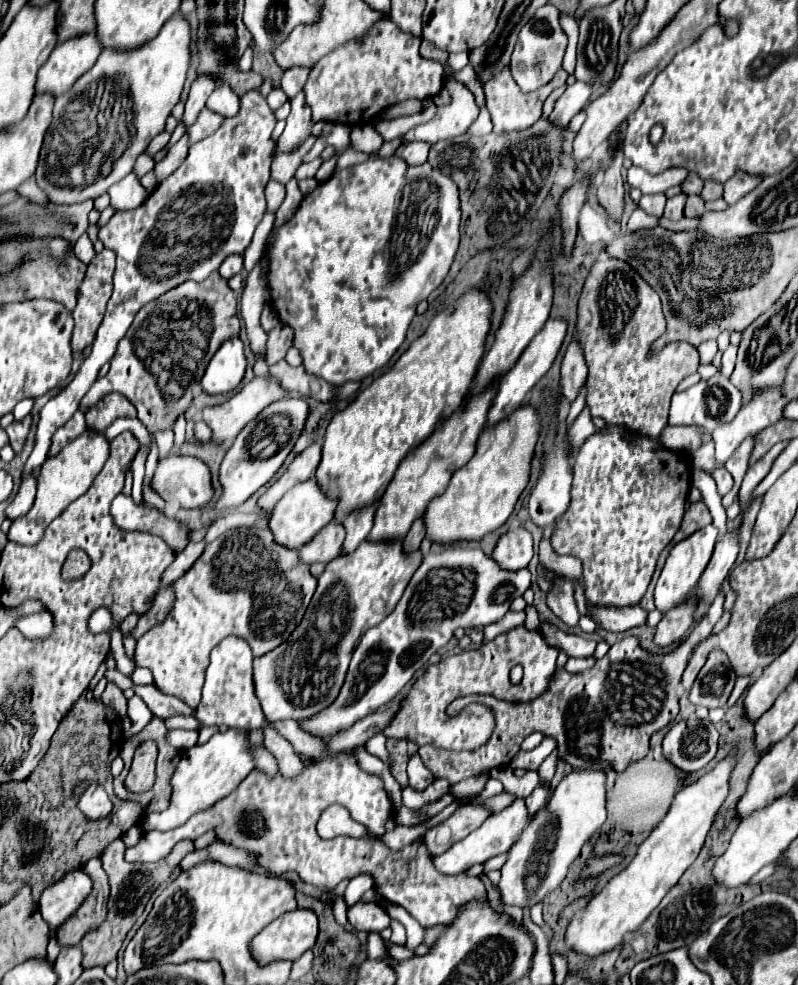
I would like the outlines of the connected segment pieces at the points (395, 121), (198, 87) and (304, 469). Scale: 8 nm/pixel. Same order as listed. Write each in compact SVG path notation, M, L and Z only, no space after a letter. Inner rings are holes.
M430 106L418 114L408 114L408 116L398 116L398 118L392 118L392 120L386 120L386 118L380 118L378 124L374 126L378 130L378 134L384 138L384 142L388 140L394 140L402 134L406 134L408 130L412 130L414 126L418 124L424 124L428 122L432 116L436 114L436 106Z
M198 76L194 82L192 82L192 88L190 88L190 94L188 94L188 100L186 100L186 110L184 110L184 124L190 126L194 124L196 116L200 114L200 110L204 108L210 92L214 92L218 86L218 80L214 80L212 76Z
M320 442L308 446L302 454L298 454L294 458L294 462L286 468L286 472L258 500L258 508L272 510L274 504L284 496L284 492L288 492L292 486L312 478L316 468L318 468L318 464L320 464L320 454L322 454L322 444Z

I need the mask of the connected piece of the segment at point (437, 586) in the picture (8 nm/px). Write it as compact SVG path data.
M466 548L430 552L412 576L396 608L386 616L386 620L362 636L354 650L338 700L310 720L302 720L300 726L316 736L328 736L350 728L356 720L392 702L394 696L412 680L414 672L420 670L434 652L450 642L456 628L482 630L484 626L500 620L510 610L512 600L522 596L528 588L528 568L506 572L482 550L470 550L468 554Z

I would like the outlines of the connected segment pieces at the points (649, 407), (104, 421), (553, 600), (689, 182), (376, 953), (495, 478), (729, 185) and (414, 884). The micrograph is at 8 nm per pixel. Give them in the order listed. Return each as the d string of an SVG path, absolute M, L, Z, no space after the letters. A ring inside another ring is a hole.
M614 258L598 260L580 294L578 302L578 324L576 338L580 340L584 360L588 366L586 380L586 406L592 418L602 418L607 425L624 425L629 431L656 437L668 422L670 398L676 386L690 374L698 370L698 350L688 342L670 342L660 352L650 354L652 342L666 330L666 320L662 314L662 304L658 294L632 270L626 262Z
M118 392L106 394L92 410L86 412L88 428L98 432L104 432L116 418L136 418L136 408Z
M554 578L552 580L552 588L546 594L546 604L552 610L552 614L556 614L566 626L576 626L580 620L580 612L576 608L574 602L574 586L578 582L574 580L562 580L562 578Z
M688 174L688 178L686 178L686 182L682 184L682 192L686 194L686 196L690 196L690 194L700 194L702 192L702 180L698 178L698 176L694 176L694 174Z
M374 932L368 934L368 940L366 940L366 954L368 954L368 958L372 958L372 960L382 958L384 952L386 952L386 948L384 948L384 942L382 942L380 934L374 934Z
M530 404L516 408L502 424L484 428L474 458L456 470L448 488L428 504L424 512L426 534L434 542L446 544L456 540L480 540L484 534L500 528L530 480L530 462L540 430L540 416Z
M738 172L734 178L730 178L726 184L724 184L724 200L728 206L736 204L742 196L746 196L752 188L758 186L758 178L756 176L748 176L748 174L742 174Z
M346 752L306 766L294 778L284 778L280 774L268 776L254 770L230 796L226 796L226 800L220 800L206 812L194 814L186 824L182 824L182 828L174 828L170 832L144 832L136 846L126 848L126 862L158 862L168 856L177 842L184 839L195 841L204 832L214 830L216 840L256 854L258 866L266 868L274 876L296 872L304 884L312 884L322 890L332 890L338 882L346 878L352 880L356 874L370 874L374 878L374 890L386 902L402 906L424 928L436 924L448 926L462 906L472 900L486 900L486 888L480 878L472 878L468 874L440 874L432 864L434 856L428 852L424 840L398 852L392 852L382 844L380 838L386 832L384 824L392 818L392 812L394 806L390 804L382 778L362 770L354 760L354 754ZM330 804L342 804L348 808L352 818L366 826L368 836L340 836L330 842L322 840L316 834L314 824Z

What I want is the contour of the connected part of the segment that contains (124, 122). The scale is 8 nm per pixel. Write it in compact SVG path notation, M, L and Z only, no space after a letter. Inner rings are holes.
M174 14L160 30L160 34L134 50L104 48L94 68L82 74L70 92L64 92L54 102L54 118L44 136L40 162L36 168L36 182L46 196L56 204L76 204L88 198L98 198L108 188L132 172L136 158L146 150L150 140L166 126L166 118L178 104L186 72L190 64L190 24L186 16Z

